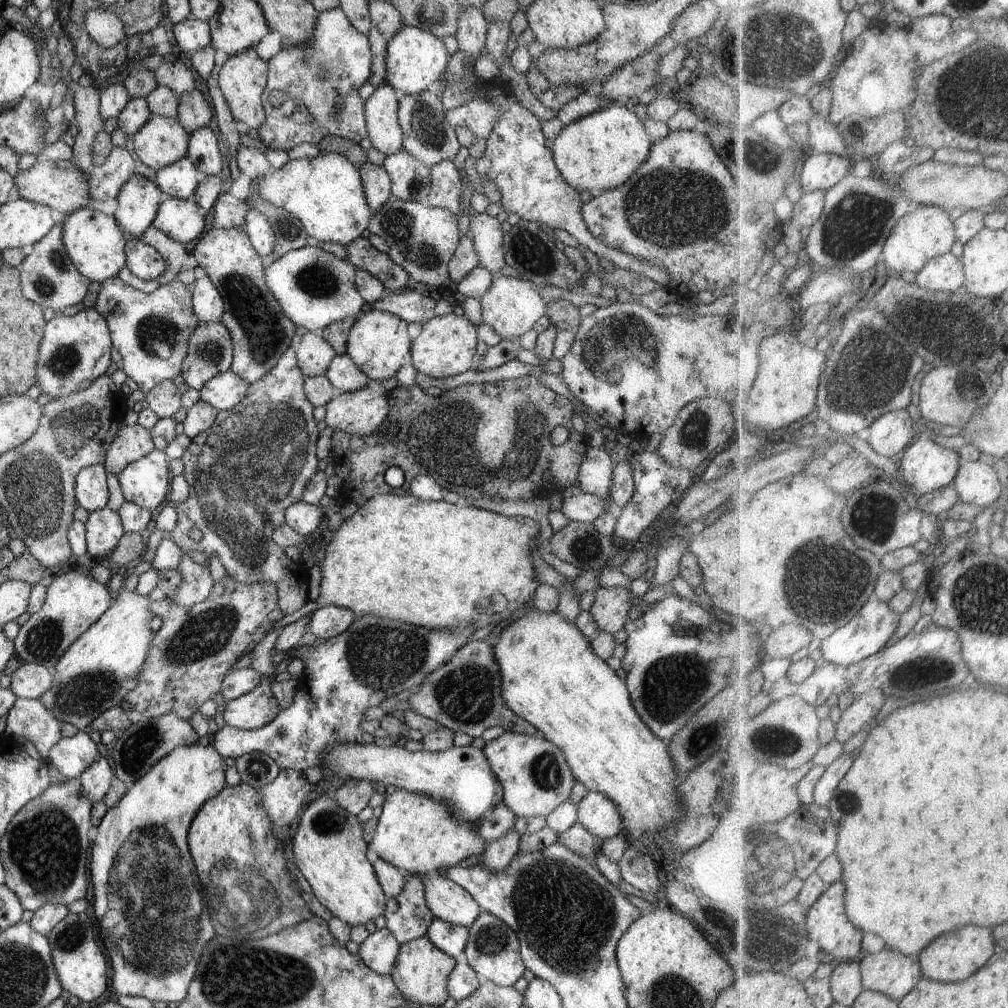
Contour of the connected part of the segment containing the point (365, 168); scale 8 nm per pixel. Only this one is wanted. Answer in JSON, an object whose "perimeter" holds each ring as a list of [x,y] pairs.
{"perimeter":[[[366,160],[358,172],[364,187],[364,194],[372,212],[382,208],[391,193],[391,178],[382,165],[378,166]]]}

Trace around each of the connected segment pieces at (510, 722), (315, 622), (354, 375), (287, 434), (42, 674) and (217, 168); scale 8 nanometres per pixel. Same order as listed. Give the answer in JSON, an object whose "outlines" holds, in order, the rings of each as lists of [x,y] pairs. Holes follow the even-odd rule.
{"outlines":[[[[483,639],[460,647],[449,661],[424,678],[419,690],[408,700],[410,709],[435,720],[438,726],[454,732],[465,732],[473,737],[481,736],[491,726],[502,726],[506,731],[519,735],[536,736],[539,730],[508,708],[503,699],[501,674],[493,646]]],[[[326,605],[311,614],[309,631],[319,642],[346,632],[357,619],[352,610],[334,605]]],[[[347,354],[336,355],[329,364],[325,375],[332,386],[342,393],[359,391],[368,384],[366,374]]],[[[297,328],[292,346],[278,360],[276,366],[259,381],[249,385],[249,393],[229,413],[217,416],[206,434],[200,433],[191,439],[191,445],[182,455],[181,459],[185,466],[183,475],[191,489],[188,500],[175,506],[178,522],[171,532],[172,540],[182,552],[177,568],[182,573],[182,583],[175,595],[170,598],[175,605],[189,607],[208,598],[215,585],[210,570],[212,557],[218,557],[222,561],[227,575],[235,581],[246,584],[275,584],[279,605],[285,614],[296,612],[309,601],[309,571],[302,563],[297,564],[289,559],[285,549],[278,547],[271,537],[274,530],[285,523],[286,508],[303,500],[303,492],[308,482],[320,471],[320,460],[316,457],[319,431],[312,415],[314,407],[306,398],[306,376],[300,370],[296,356],[296,347],[304,332],[304,328]],[[192,528],[200,533],[198,539],[188,536]],[[192,554],[202,559],[196,561]]],[[[24,663],[12,673],[10,689],[21,699],[39,699],[52,688],[52,670],[36,663]]],[[[210,126],[197,128],[189,134],[187,156],[204,174],[220,175],[222,172],[222,158],[216,143],[216,134]]]]}

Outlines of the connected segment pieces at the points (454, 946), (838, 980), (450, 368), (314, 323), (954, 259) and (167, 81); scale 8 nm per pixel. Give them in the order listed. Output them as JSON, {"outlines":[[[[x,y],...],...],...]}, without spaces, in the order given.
{"outlines":[[[[436,918],[430,923],[426,934],[432,944],[454,958],[464,952],[468,935],[469,927],[455,925]]],[[[862,961],[838,964],[835,967],[832,982],[837,1001],[854,1006],[857,998],[866,990],[863,983]]],[[[451,313],[432,316],[422,325],[422,332],[411,342],[409,357],[417,372],[422,372],[432,378],[448,378],[448,376],[456,376],[456,374],[462,374],[473,368],[474,358],[477,354],[477,326],[468,320],[466,315],[460,316]]],[[[315,246],[291,250],[266,268],[267,287],[280,303],[286,316],[298,326],[319,333],[333,322],[357,317],[365,300],[355,285],[355,270],[346,259]]],[[[952,252],[933,258],[918,273],[916,282],[935,291],[956,292],[965,286],[966,279],[967,268],[963,258]]],[[[178,59],[171,62],[164,61],[153,71],[158,84],[167,86],[178,96],[196,89],[196,80],[192,70]]]]}

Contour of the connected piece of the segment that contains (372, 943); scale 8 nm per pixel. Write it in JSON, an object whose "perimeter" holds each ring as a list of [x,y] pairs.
{"perimeter":[[[386,927],[377,928],[360,944],[359,957],[364,964],[381,975],[390,974],[401,945]]]}

